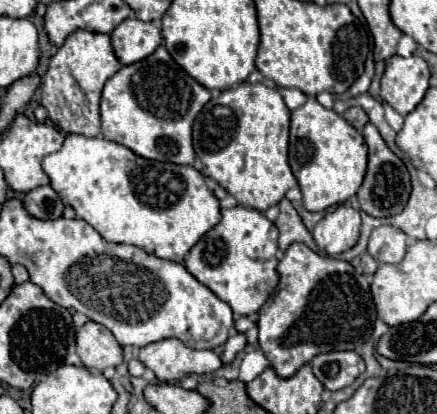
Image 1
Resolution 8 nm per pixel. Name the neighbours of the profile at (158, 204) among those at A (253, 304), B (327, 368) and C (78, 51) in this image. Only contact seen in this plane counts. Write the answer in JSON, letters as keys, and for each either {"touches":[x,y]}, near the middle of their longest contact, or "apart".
{"A":{"touches":[203,235]},"B":"apart","C":{"touches":[82,135]}}

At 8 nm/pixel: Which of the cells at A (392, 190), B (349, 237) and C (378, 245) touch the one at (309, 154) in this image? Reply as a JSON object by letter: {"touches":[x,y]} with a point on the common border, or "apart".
{"A":{"touches":[367,162]},"B":{"touches":[339,204]},"C":"apart"}

